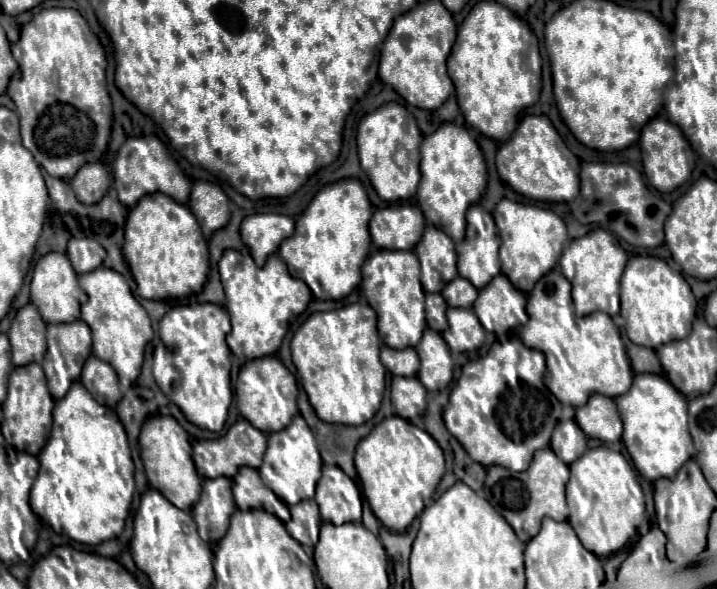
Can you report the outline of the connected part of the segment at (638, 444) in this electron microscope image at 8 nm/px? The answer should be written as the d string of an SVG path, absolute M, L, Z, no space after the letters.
M635 374L627 394L615 398L623 420L623 444L643 478L655 482L675 472L695 456L695 446L687 430L687 400L661 374Z

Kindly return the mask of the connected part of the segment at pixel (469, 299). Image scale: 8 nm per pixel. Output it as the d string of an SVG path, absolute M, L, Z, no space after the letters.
M457 276L455 280L451 280L451 284L445 284L445 288L441 290L441 296L447 300L447 306L471 308L477 296L477 288L469 280L463 280L461 276Z

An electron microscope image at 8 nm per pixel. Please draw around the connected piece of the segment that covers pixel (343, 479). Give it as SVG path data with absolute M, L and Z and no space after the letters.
M323 468L323 476L317 482L317 494L315 494L315 502L319 504L321 516L327 522L333 524L345 524L345 522L361 522L362 518L362 495L358 485L349 476L345 476L345 472L341 468Z

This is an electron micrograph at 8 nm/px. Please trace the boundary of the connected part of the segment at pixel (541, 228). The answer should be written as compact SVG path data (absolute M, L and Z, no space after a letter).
M503 198L495 206L493 218L501 236L501 248L499 248L501 272L511 280L511 284L515 284L515 288L527 294L541 276L545 276L549 270L557 266L559 256L563 252L563 244L567 242L565 222L551 210L531 204L521 204L507 198Z

